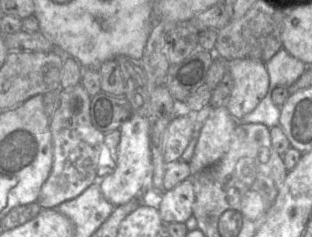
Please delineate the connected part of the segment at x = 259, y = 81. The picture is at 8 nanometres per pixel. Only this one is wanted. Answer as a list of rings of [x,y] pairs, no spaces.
[[[250,58],[233,59],[227,61],[227,70],[233,78],[233,88],[226,107],[236,120],[241,120],[258,106],[268,91],[266,62]]]

